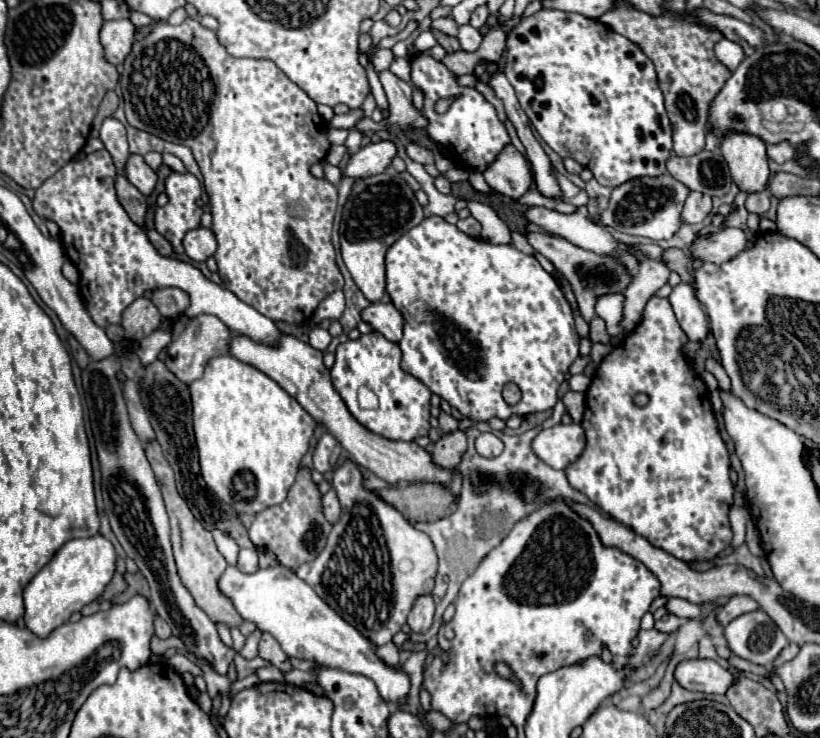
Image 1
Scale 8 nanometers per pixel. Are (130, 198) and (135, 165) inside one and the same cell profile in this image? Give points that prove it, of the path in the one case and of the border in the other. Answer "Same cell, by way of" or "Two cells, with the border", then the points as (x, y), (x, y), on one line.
Two cells, with the border (126, 176), (126, 178), (133, 185), (135, 185), (135, 187), (137, 187), (137, 189), (146, 198)

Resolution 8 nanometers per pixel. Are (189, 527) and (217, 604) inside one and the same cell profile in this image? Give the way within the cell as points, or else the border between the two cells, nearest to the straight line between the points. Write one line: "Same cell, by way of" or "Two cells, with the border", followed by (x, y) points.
Same cell, by way of (189, 535)

